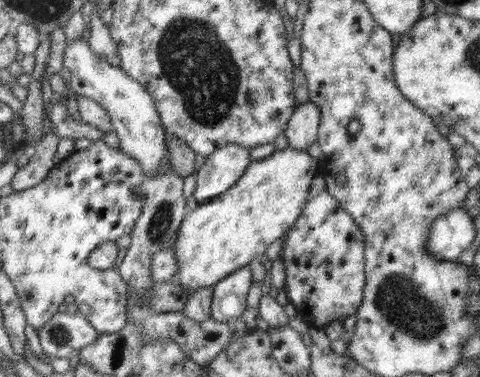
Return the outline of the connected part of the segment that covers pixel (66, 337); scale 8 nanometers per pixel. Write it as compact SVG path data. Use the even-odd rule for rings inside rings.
M56 311L48 322L37 330L42 350L54 358L68 358L74 350L94 342L99 332L80 311Z

